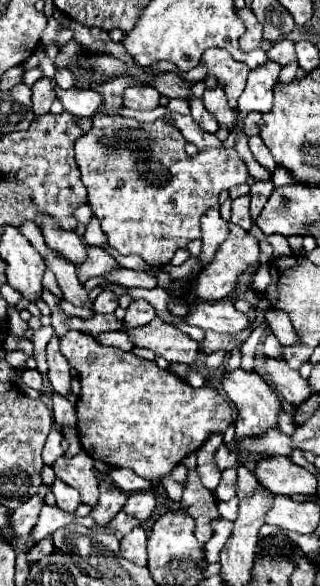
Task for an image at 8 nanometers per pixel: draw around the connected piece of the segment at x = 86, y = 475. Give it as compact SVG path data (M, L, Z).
M80 451L72 459L60 457L52 463L52 469L56 473L56 479L80 491L82 503L88 503L92 507L98 503L98 479L94 475L94 459L90 455Z

